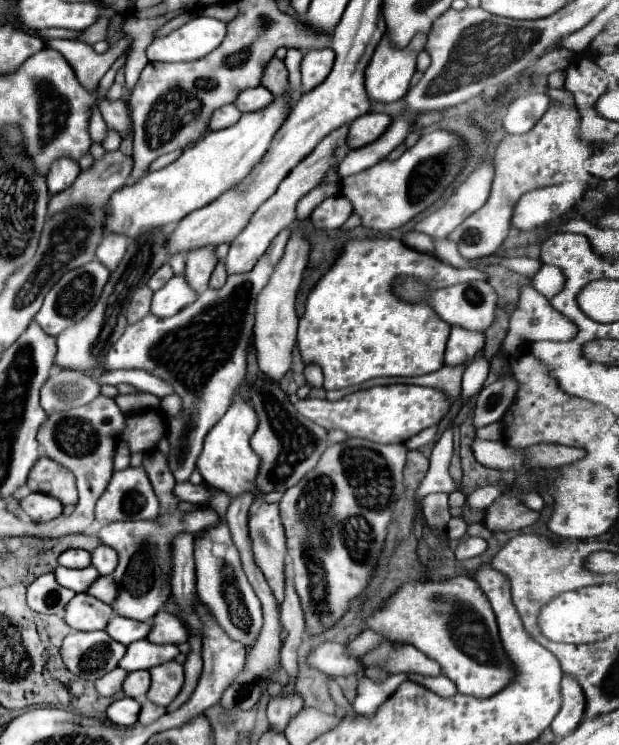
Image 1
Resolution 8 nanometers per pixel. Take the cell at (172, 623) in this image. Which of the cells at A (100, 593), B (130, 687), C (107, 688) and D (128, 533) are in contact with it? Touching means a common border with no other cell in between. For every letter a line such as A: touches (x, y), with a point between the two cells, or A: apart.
A: apart
B: apart
C: apart
D: touches (157, 613)

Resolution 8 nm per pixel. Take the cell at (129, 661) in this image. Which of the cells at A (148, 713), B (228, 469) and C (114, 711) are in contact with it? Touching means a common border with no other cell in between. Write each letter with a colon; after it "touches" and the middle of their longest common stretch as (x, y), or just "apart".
A: apart
B: apart
C: apart

